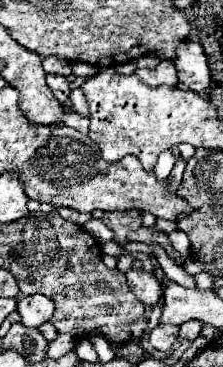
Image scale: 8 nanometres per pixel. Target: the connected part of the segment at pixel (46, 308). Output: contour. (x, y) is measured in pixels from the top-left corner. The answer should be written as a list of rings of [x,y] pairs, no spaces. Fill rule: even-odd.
[[[28,295],[18,299],[16,311],[22,317],[22,323],[26,327],[40,327],[46,323],[54,313],[54,301],[44,295]]]

